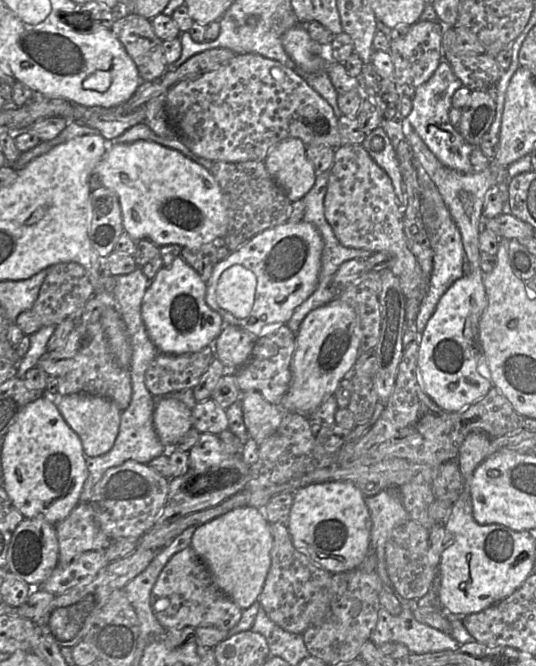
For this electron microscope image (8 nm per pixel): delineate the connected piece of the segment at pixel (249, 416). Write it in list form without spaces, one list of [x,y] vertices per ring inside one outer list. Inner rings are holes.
[[[256,391],[241,393],[243,421],[250,438],[260,445],[269,435],[271,435],[280,425],[285,411],[280,406],[273,405],[263,398]]]

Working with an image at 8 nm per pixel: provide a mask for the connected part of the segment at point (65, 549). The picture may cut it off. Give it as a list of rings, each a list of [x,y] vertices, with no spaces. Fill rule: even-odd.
[[[79,502],[70,514],[56,524],[59,544],[59,564],[68,564],[86,551],[105,550],[112,539],[100,528],[89,502]]]

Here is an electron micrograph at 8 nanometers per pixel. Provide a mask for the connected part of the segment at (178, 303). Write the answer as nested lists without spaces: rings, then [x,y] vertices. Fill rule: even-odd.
[[[177,256],[150,281],[141,303],[141,317],[147,334],[159,352],[181,355],[198,352],[214,344],[224,321],[206,303],[206,284],[184,259]]]

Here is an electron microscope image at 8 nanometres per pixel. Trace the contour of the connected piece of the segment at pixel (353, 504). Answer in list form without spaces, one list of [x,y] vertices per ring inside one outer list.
[[[349,481],[315,483],[296,490],[286,525],[294,547],[332,574],[358,568],[369,550],[371,519],[366,497]]]

